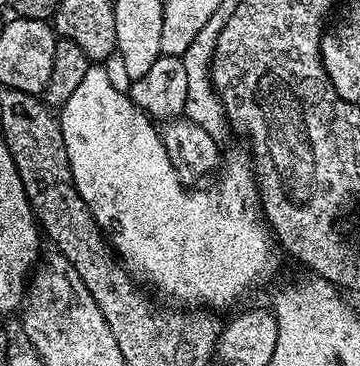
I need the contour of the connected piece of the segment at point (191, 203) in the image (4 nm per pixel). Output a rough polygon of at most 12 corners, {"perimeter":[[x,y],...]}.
{"perimeter":[[90,65],[60,107],[74,187],[171,303],[222,312],[274,266],[251,159],[187,188]]}

